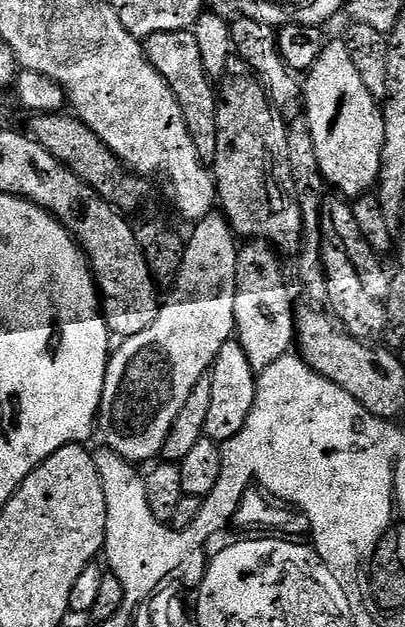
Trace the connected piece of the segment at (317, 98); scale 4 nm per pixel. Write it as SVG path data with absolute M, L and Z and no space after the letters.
M330 40L319 59L307 71L306 77L302 88L303 111L308 126L311 127L321 174L325 177L326 184L330 188L335 187L334 190L340 196L356 199L376 186L382 167L384 126L380 102L365 86L355 66L352 50L344 40Z

